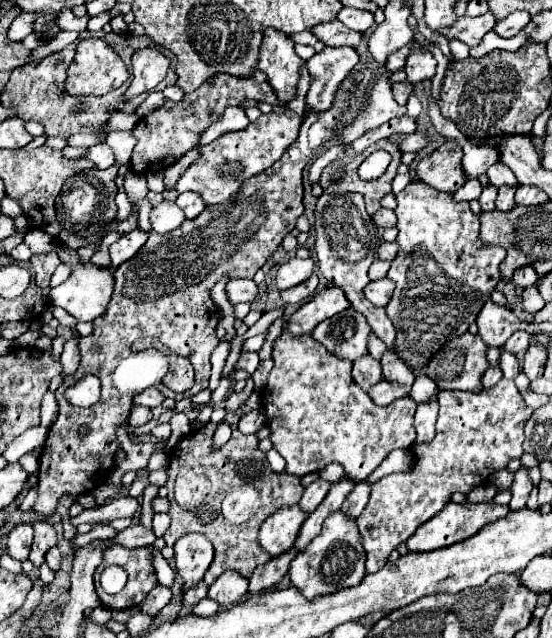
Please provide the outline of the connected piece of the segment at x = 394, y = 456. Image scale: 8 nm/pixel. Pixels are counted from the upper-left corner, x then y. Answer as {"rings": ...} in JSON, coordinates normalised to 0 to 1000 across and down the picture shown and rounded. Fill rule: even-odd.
{"rings":[[[719,705],[719,708],[705,708],[705,715],[679,734],[679,740],[665,749],[672,755],[683,755],[687,749],[712,743],[712,740],[745,740],[752,734],[752,718],[745,712],[745,705]]]}

